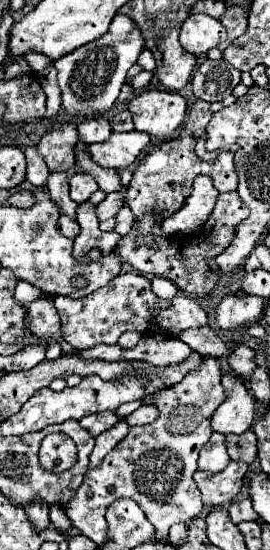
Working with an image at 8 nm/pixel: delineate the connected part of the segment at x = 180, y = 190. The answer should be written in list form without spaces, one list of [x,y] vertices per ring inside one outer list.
[[[197,100],[189,110],[189,116],[181,128],[181,134],[151,146],[147,156],[139,162],[137,170],[133,172],[133,180],[125,192],[125,204],[131,208],[135,220],[149,212],[161,214],[163,218],[173,216],[177,210],[183,208],[183,202],[189,198],[193,190],[193,180],[199,174],[209,174],[220,193],[237,190],[238,177],[235,172],[233,152],[220,153],[216,160],[210,162],[201,162],[195,154],[195,144],[203,134],[207,122],[211,120],[211,116],[213,112],[209,110],[209,102]]]

